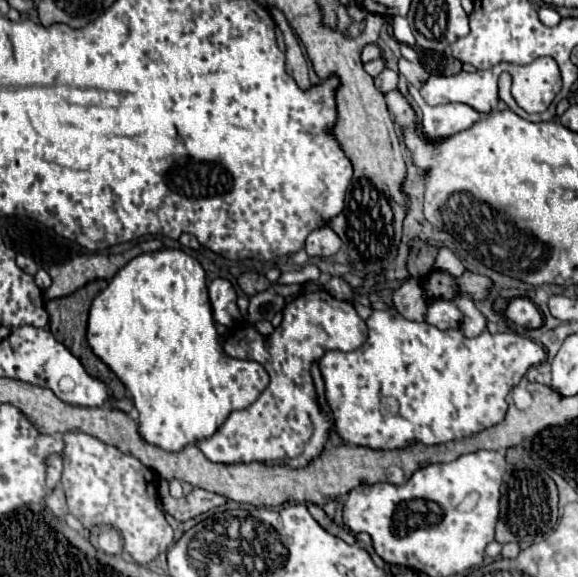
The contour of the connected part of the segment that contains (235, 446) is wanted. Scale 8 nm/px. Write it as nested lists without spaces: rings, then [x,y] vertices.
[[[326,290],[306,292],[286,304],[282,324],[270,336],[262,336],[252,324],[240,324],[226,338],[224,352],[232,358],[260,362],[270,374],[270,384],[254,404],[244,410],[234,410],[212,438],[198,442],[202,454],[218,464],[264,462],[268,466],[306,466],[322,452],[328,430],[332,428],[330,414],[322,412],[316,402],[310,364],[326,350],[356,350],[366,338],[366,322],[356,314],[354,306],[332,298]]]

